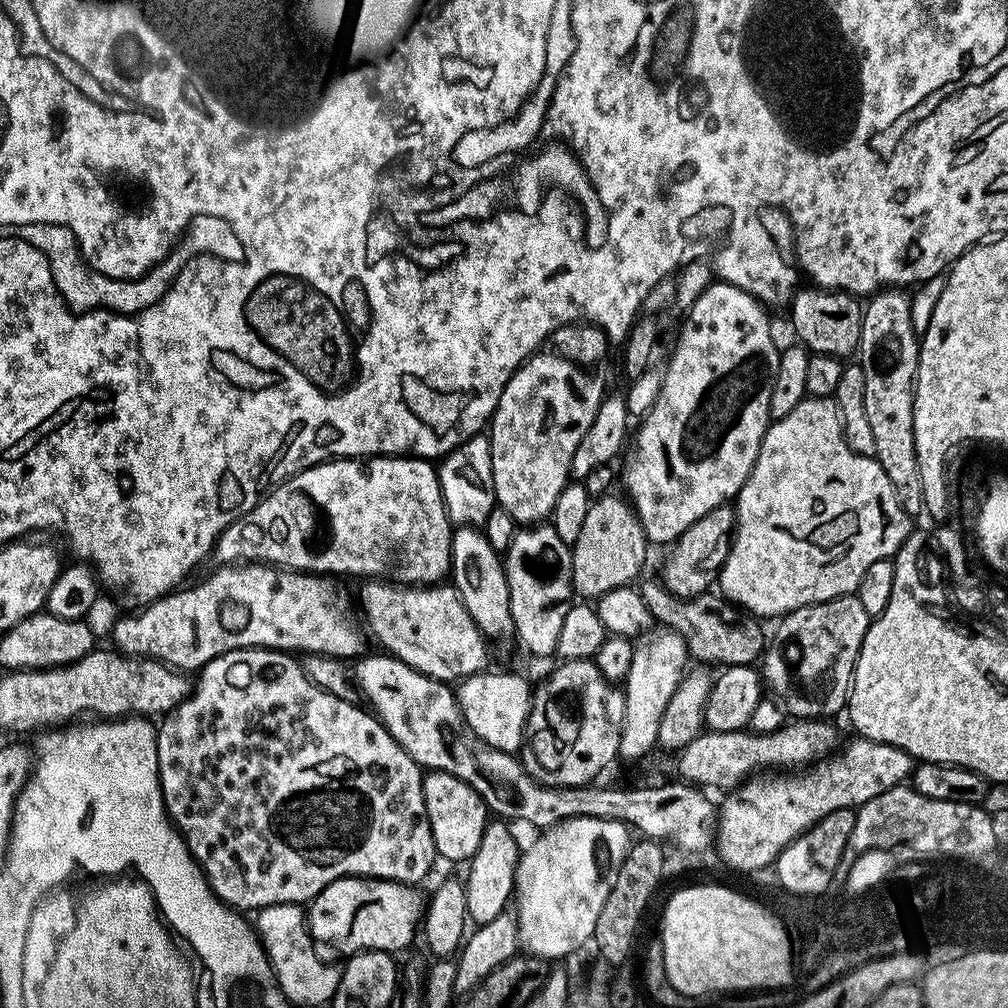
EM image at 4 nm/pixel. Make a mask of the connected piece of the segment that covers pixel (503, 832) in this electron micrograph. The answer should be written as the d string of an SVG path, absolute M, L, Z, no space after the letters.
M500 818L488 823L482 834L482 843L466 864L468 877L464 876L462 881L466 894L467 919L476 926L494 922L498 914L506 911L514 896L516 863L520 860L522 848L516 845L516 836L507 827L511 828Z

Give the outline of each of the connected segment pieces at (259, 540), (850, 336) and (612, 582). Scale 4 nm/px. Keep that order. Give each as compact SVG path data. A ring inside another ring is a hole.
M370 456L367 458L333 458L325 460L323 464L315 464L312 468L302 469L297 476L288 477L287 481L282 484L277 484L275 488L271 489L263 498L256 504L256 508L253 512L247 512L242 518L238 518L234 522L230 522L222 530L222 534L217 538L216 545L212 548L210 553L210 560L213 565L216 566L236 566L241 562L259 562L262 564L270 564L277 568L287 568L293 572L311 572L313 574L331 574L333 577L341 578L340 576L368 576L364 578L384 578L387 572L392 572L391 579L400 586L435 586L445 579L451 573L452 570L452 533L454 531L454 525L451 520L448 519L448 511L444 505L444 499L442 498L442 490L440 489L440 478L435 467L432 468L427 459L413 458L407 456Z
M807 287L801 292L799 289L790 301L792 328L797 336L795 339L812 354L837 358L845 358L851 352L853 355L859 349L862 334L864 310L861 301L851 292Z
M597 495L590 510L586 510L586 519L578 533L578 542L570 545L572 591L577 597L598 598L615 588L627 588L644 568L650 541L645 536L631 503L623 495L620 496Z

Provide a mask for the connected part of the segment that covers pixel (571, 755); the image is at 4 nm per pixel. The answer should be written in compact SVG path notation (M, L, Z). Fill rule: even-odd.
M595 659L566 660L557 665L540 685L535 685L526 739L522 745L522 763L525 772L539 784L547 784L550 788L583 788L591 785L595 781L592 779L620 753L622 722L626 714L624 694L600 673Z

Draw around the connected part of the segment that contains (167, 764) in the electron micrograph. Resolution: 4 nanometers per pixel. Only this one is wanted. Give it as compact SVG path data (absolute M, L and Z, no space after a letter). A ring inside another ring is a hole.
M232 648L228 652L223 652L218 658L214 658L209 664L199 669L198 675L194 680L194 691L183 702L177 706L175 710L167 713L159 721L156 728L156 749L158 750L158 770L160 771L160 789L164 795L164 808L168 812L168 818L171 823L175 824L176 829L180 831L180 837L186 842L188 853L199 864L203 870L208 885L214 890L214 894L222 903L227 904L230 908L237 910L245 910L244 908L252 908L251 910L259 910L266 906L274 906L275 904L299 904L311 902L314 897L319 894L327 884L334 882L343 876L371 876L377 880L397 880L399 884L419 885L420 879L427 877L431 873L434 865L437 863L436 847L434 846L434 834L430 830L430 822L426 814L426 802L424 801L424 777L419 764L414 762L414 758L410 758L410 754L406 754L406 750L402 750L402 746L398 746L396 739L384 729L383 724L376 719L371 711L360 709L359 703L351 704L342 698L338 698L334 694L330 694L326 690L322 690L314 682L310 682L310 678L303 670L301 661L295 655L282 652L274 648Z

